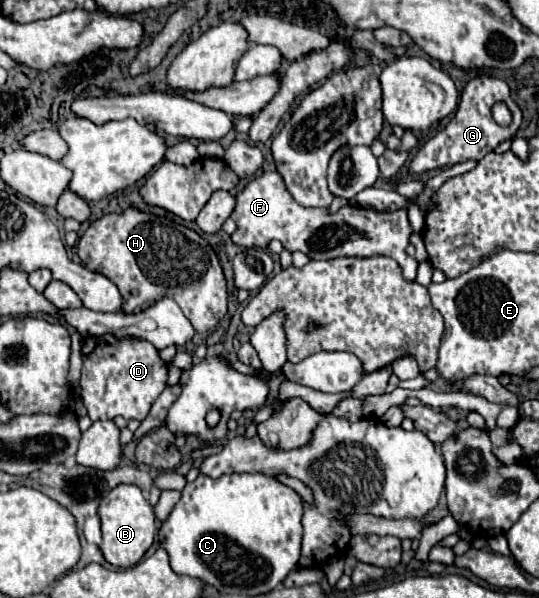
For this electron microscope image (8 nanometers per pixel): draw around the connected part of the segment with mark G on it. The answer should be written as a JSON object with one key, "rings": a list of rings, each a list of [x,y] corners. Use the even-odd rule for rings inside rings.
{"rings":[[[480,76],[476,80],[470,80],[460,96],[460,104],[458,110],[454,114],[454,118],[450,120],[450,124],[440,130],[432,140],[428,140],[418,154],[412,158],[408,172],[410,174],[422,174],[428,170],[436,170],[442,166],[454,166],[458,162],[466,162],[466,160],[482,160],[488,152],[492,152],[500,142],[510,140],[522,122],[522,112],[516,106],[516,102],[510,96],[510,88],[504,80],[498,78],[490,78],[490,76]],[[496,102],[504,102],[508,106],[508,110],[512,112],[512,122],[510,126],[500,126],[494,118],[492,118],[492,106]]]}

